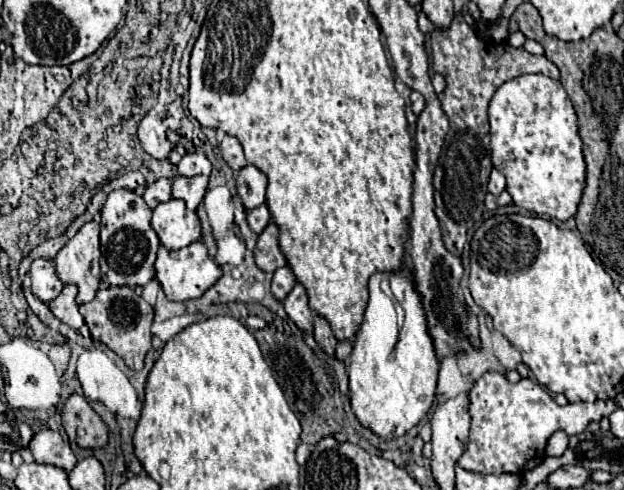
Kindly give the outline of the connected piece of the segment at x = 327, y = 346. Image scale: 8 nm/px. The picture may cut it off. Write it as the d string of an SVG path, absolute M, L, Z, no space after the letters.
M316 315L314 317L314 339L316 339L316 343L320 345L320 349L328 355L328 357L334 357L334 347L336 347L336 337L332 335L332 331L330 331L330 325L328 325L328 321L324 319L324 317L320 317L320 315Z

